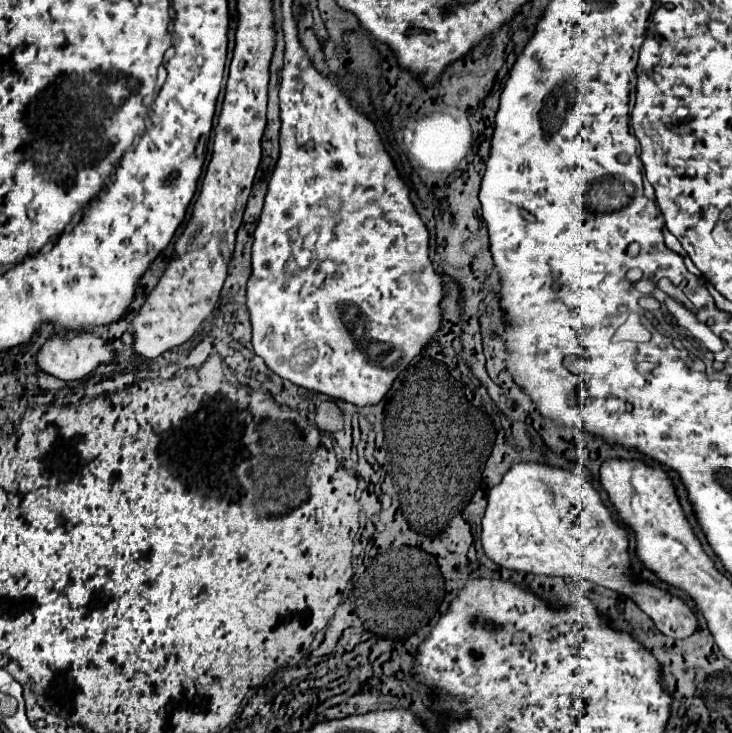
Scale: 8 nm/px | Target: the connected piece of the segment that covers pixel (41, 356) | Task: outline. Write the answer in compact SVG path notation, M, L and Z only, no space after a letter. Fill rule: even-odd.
M84 331L68 333L68 335L52 335L36 353L36 365L40 371L58 377L58 379L82 379L88 373L92 373L98 365L110 365L116 361L116 351L104 343L100 335L92 335Z

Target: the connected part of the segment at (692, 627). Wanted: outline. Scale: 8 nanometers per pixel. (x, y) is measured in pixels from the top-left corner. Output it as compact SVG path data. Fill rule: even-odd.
M516 463L512 465L502 483L492 487L488 492L488 507L482 517L482 545L486 555L508 569L524 571L524 573L536 573L536 575L550 575L550 577L574 577L574 579L586 579L596 585L602 585L606 589L612 589L620 595L626 595L632 599L652 621L654 625L668 637L690 637L698 629L698 619L694 611L684 599L678 595L672 595L668 591L662 591L648 581L642 581L632 571L632 559L628 553L628 531L626 527L618 525L612 519L610 509L606 509L604 501L600 499L600 493L594 489L594 485L584 477L580 469L560 469L550 467L542 463Z

